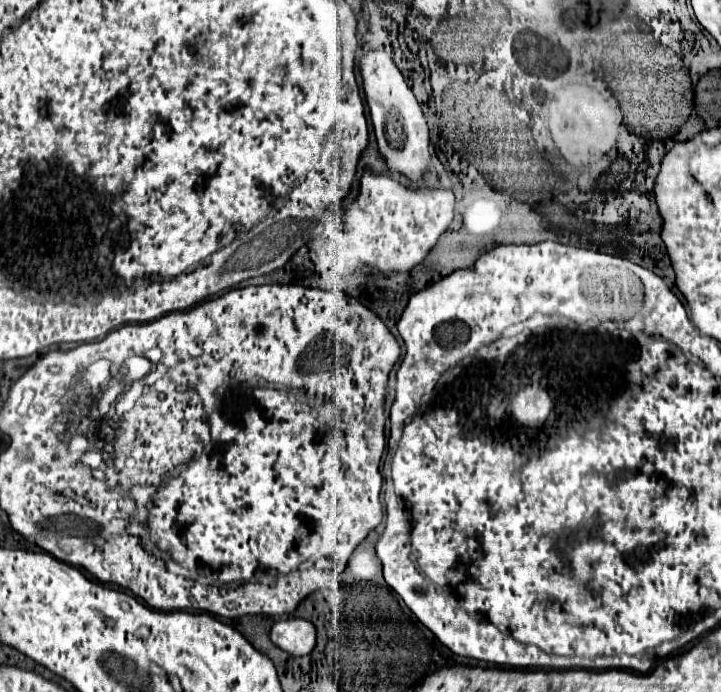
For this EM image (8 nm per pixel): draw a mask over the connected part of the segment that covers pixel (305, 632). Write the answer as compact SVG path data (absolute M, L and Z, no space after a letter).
M281 619L273 623L269 637L279 649L295 657L307 655L315 647L315 627L305 619Z

